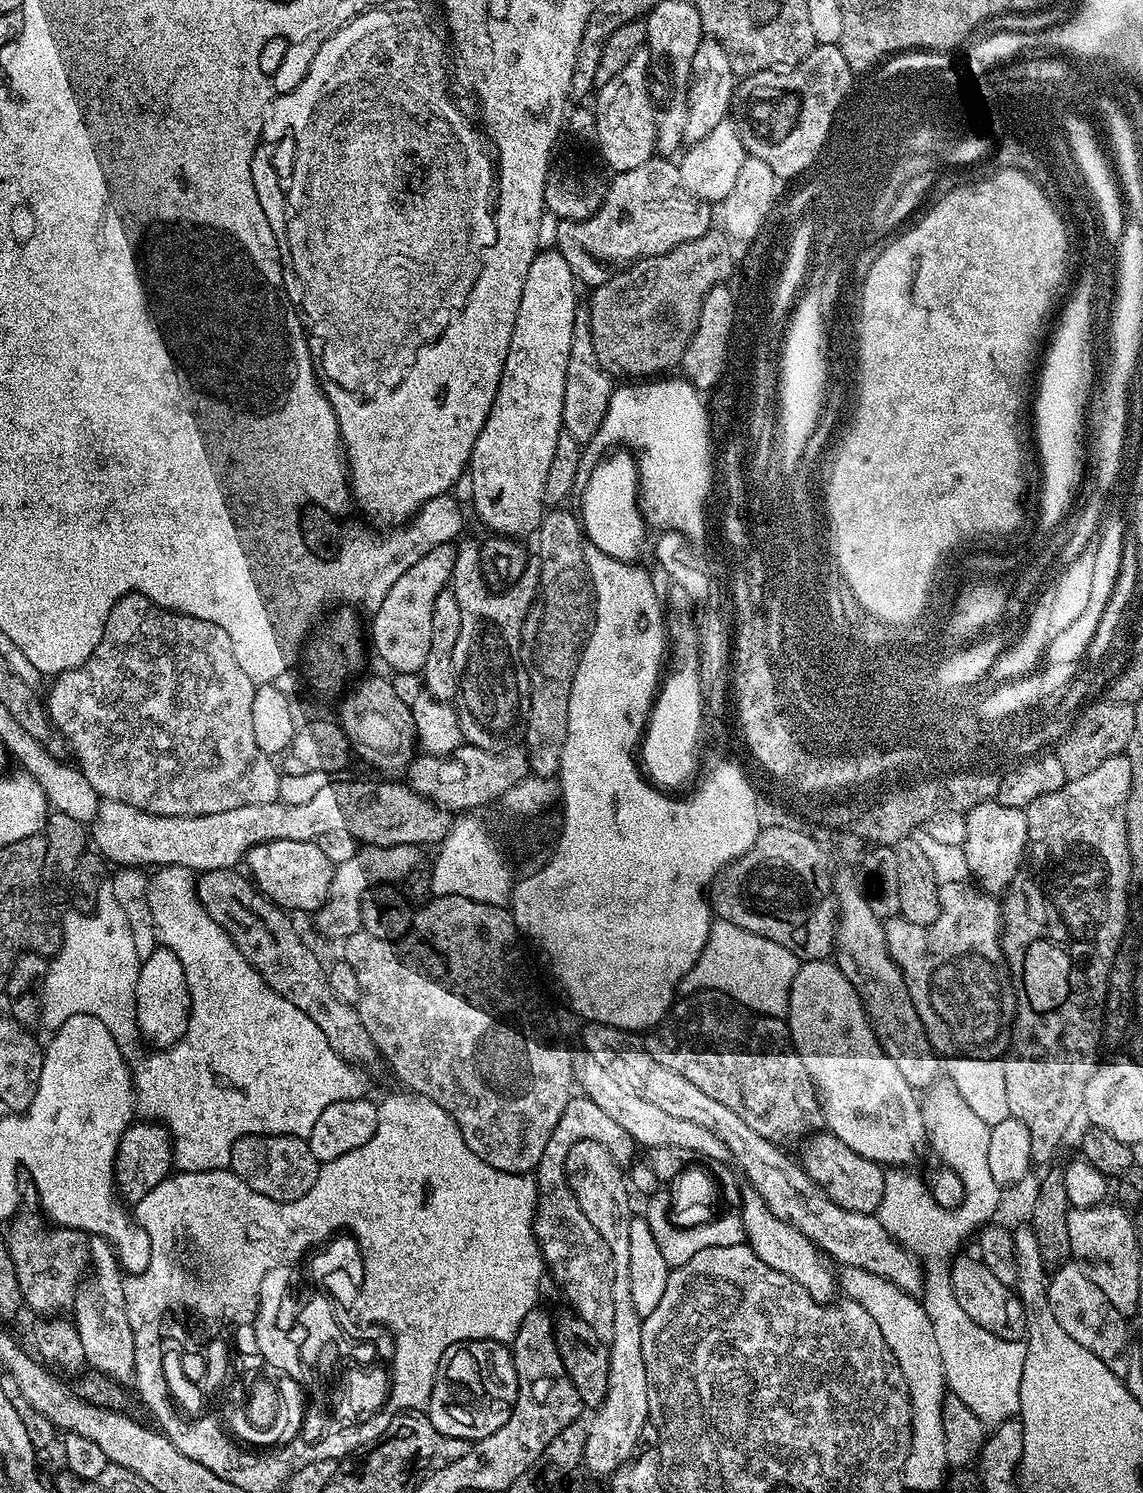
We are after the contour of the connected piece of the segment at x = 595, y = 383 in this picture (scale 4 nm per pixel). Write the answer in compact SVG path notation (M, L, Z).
M587 307L576 309L574 318L574 338L570 342L570 362L566 362L566 398L562 402L562 418L564 432L572 440L587 442L594 438L598 426L606 418L606 410L610 406L610 398L614 387L614 378L598 362L598 354L594 354L594 338L588 316Z

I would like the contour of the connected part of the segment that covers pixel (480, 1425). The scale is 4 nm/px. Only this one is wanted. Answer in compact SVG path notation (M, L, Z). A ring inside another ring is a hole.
M463 1340L440 1359L426 1414L442 1434L475 1442L508 1421L517 1394L518 1374L511 1347L499 1340Z

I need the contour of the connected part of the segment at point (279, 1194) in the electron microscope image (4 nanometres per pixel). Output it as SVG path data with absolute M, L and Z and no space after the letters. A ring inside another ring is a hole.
M243 1136L234 1142L230 1154L230 1170L238 1178L242 1178L244 1187L254 1190L271 1200L277 1200L279 1204L285 1204L291 1200L302 1198L318 1182L321 1161L314 1158L307 1139L303 1136Z

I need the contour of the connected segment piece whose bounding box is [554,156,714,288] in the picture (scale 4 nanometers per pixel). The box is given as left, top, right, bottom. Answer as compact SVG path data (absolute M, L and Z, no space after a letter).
M653 156L642 166L615 173L611 178L604 202L594 215L589 219L562 220L555 225L555 249L566 258L581 285L593 288L605 284L639 259L666 253L711 231L714 224L711 205L686 190L675 161Z

